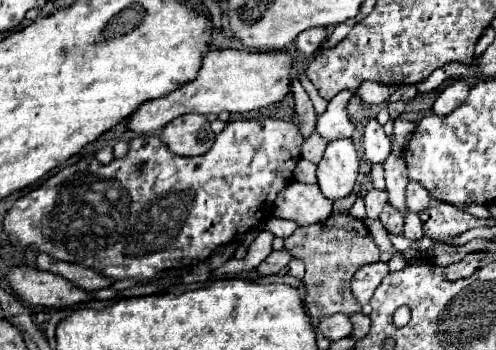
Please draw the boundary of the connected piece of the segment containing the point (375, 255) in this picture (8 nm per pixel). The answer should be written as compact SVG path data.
M350 214L328 216L324 222L298 228L290 238L284 240L284 246L286 250L292 252L292 256L304 262L306 266L304 284L308 288L316 288L316 290L308 290L308 296L306 296L308 312L314 320L336 312L342 312L342 314L360 312L360 304L356 304L356 300L350 294L350 280L360 266L378 262L380 250L374 244L368 228L364 228L364 224L358 218L352 218Z

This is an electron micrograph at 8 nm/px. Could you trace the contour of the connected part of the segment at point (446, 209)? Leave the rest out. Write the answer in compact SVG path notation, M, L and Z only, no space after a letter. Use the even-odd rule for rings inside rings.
M432 200L432 204L428 204L428 208L424 212L418 212L418 218L424 224L424 234L438 240L438 242L450 242L450 238L476 228L478 226L478 218L448 206L440 200Z

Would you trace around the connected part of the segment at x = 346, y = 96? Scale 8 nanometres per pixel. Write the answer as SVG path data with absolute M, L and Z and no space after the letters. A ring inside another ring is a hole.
M344 90L340 94L336 94L330 102L324 114L318 116L316 122L316 132L320 138L324 138L326 142L336 140L336 138L350 138L354 134L354 124L350 122L348 114L346 114L346 102L352 98L352 92Z

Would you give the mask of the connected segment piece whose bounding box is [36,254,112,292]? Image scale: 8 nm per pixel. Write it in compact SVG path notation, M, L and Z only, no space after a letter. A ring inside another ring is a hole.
M40 254L36 258L36 266L38 270L46 270L52 272L56 276L66 278L70 284L74 284L76 288L84 290L84 292L92 292L92 290L100 290L112 284L112 280L106 280L102 274L94 272L92 268L80 266L80 264L68 264L68 262L60 262L50 258L48 254Z

